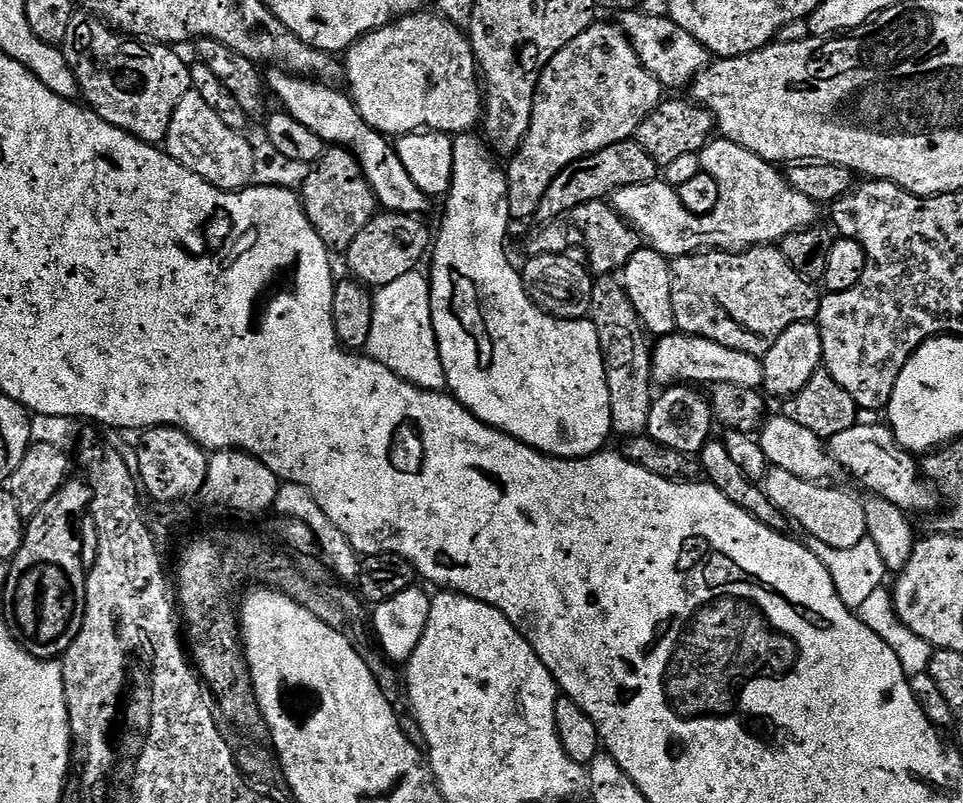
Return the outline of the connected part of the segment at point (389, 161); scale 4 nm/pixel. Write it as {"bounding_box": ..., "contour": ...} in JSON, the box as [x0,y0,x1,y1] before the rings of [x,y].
{"bounding_box":[264,66,432,216],"contour":[[[276,66],[271,67],[264,77],[267,89],[280,100],[283,111],[290,113],[308,130],[313,130],[326,144],[351,148],[353,156],[362,166],[364,177],[375,192],[377,203],[385,211],[419,216],[426,214],[424,212],[432,204],[431,197],[414,185],[406,166],[398,158],[395,145],[361,118],[347,93],[342,90],[341,93],[333,85],[298,76]]]}

